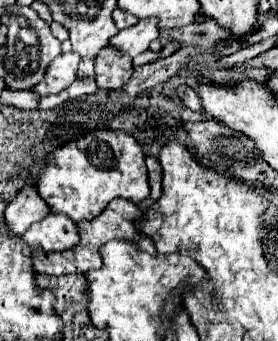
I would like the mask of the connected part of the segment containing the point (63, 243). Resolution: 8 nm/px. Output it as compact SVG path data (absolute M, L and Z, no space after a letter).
M50 211L48 217L30 225L30 229L26 229L22 239L28 245L32 243L40 245L48 253L48 251L70 249L72 245L76 245L78 233L76 233L76 223L70 217Z

